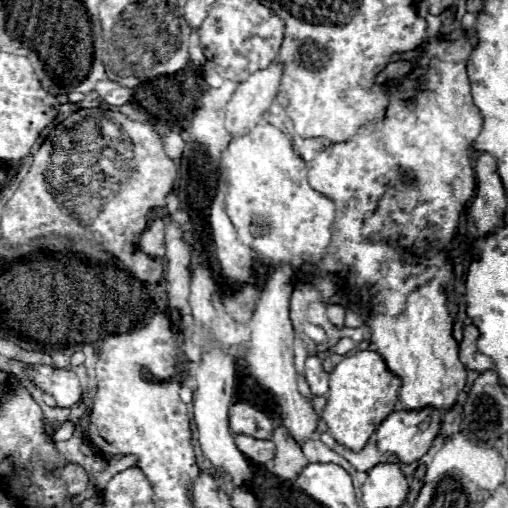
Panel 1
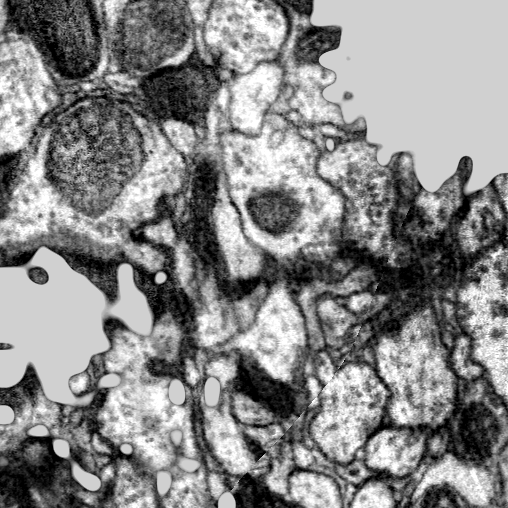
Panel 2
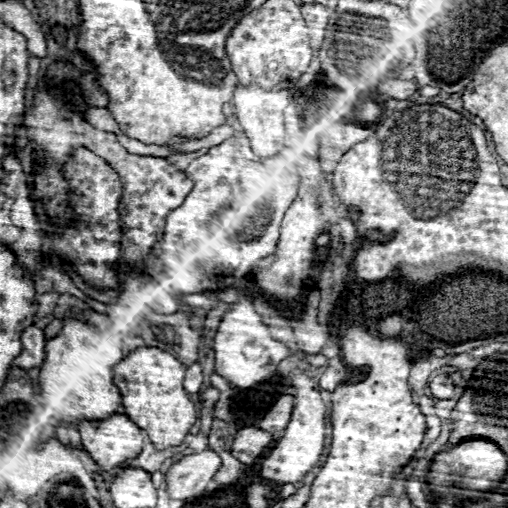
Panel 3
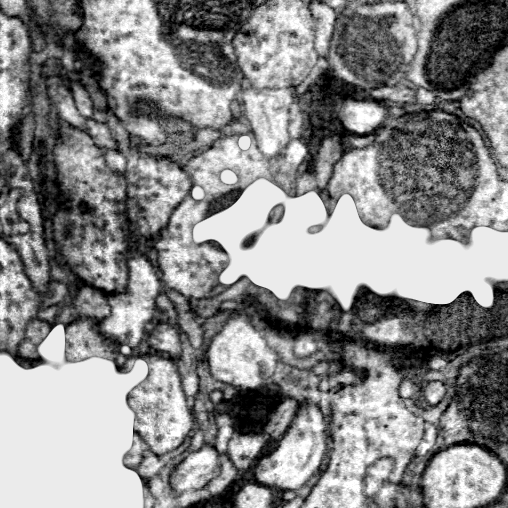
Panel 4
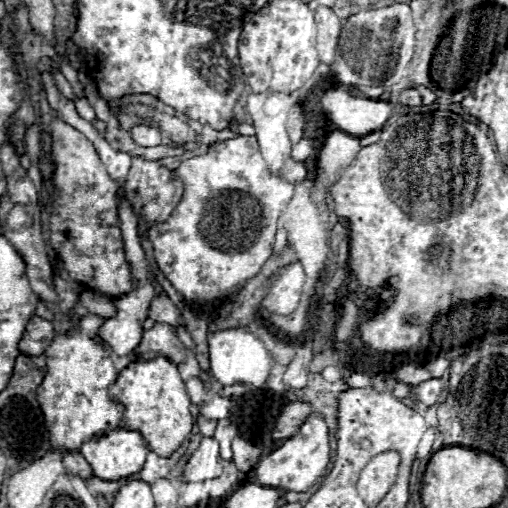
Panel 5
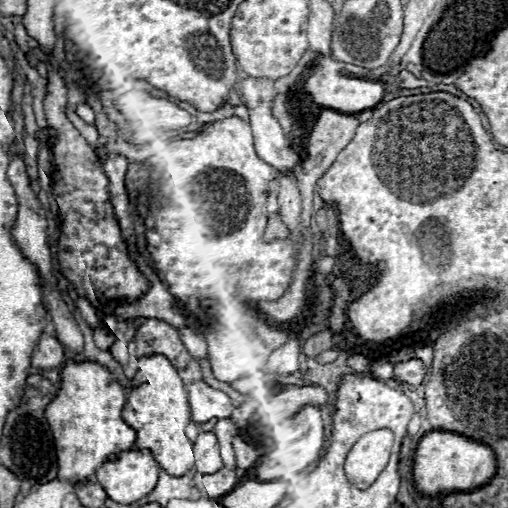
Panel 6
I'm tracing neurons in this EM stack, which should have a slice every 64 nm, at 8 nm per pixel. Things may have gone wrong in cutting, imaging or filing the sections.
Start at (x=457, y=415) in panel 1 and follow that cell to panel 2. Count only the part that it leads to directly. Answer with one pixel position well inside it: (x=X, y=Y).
(x=438, y=444)

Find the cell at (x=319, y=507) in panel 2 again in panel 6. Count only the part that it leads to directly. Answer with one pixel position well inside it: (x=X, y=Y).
(x=207, y=456)

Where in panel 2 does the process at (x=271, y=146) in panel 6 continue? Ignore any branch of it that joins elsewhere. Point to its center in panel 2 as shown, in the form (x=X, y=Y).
(x=249, y=95)

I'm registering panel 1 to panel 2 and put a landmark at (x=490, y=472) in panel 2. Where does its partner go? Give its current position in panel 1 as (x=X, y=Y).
(x=498, y=461)

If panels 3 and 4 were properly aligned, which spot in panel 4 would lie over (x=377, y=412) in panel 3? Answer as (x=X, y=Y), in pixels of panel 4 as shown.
(x=373, y=417)

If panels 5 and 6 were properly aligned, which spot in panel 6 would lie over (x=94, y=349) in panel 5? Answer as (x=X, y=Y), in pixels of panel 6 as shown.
(x=104, y=368)

